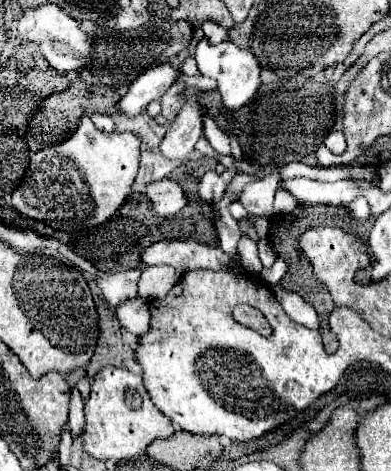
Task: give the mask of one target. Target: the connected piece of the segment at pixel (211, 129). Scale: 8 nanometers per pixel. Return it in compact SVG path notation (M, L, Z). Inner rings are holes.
M208 111L202 113L202 125L204 125L204 137L208 139L208 143L210 143L220 155L230 155L228 135L218 127L218 123L208 115Z

